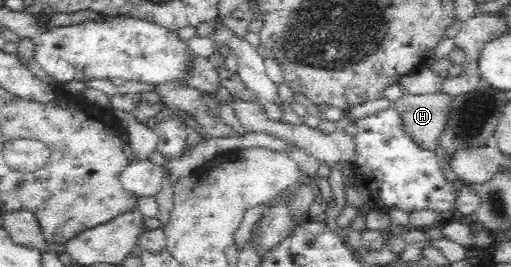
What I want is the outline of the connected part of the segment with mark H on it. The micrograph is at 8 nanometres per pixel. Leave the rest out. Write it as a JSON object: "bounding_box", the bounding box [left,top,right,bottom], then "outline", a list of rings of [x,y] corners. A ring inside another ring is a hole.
{"bounding_box":[388,91,452,150],"outline":[[[439,91],[427,95],[404,93],[396,101],[390,102],[388,108],[395,110],[399,114],[402,127],[415,142],[420,144],[421,149],[434,150],[435,141],[437,141],[437,137],[441,135],[441,129],[443,129],[445,115],[452,112],[452,108],[449,107],[450,104],[451,98]]]}

